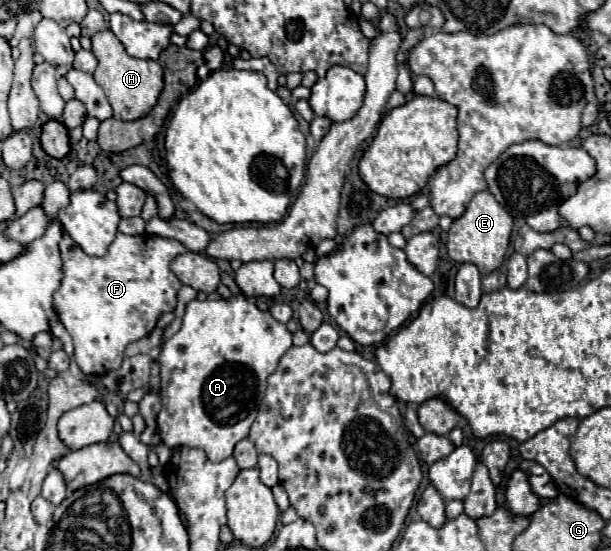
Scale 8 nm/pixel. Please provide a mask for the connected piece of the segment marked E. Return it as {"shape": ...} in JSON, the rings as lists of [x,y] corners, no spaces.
{"shape":[[[481,191],[473,195],[467,205],[467,211],[453,221],[447,239],[447,251],[453,261],[459,263],[473,263],[481,273],[491,273],[499,269],[507,255],[509,237],[513,229],[513,217],[495,201],[489,191]]]}

